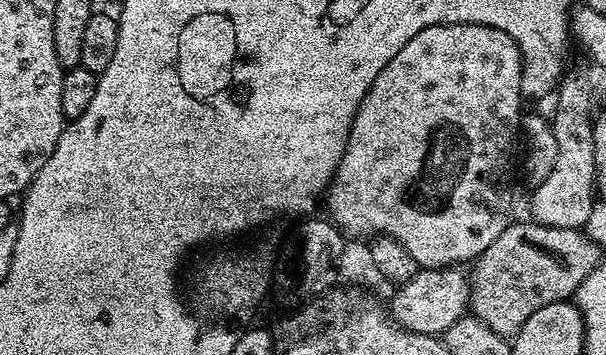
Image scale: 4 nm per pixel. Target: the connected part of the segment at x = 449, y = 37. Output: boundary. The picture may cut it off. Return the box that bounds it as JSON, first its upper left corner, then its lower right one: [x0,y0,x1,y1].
[327,25,523,269]

